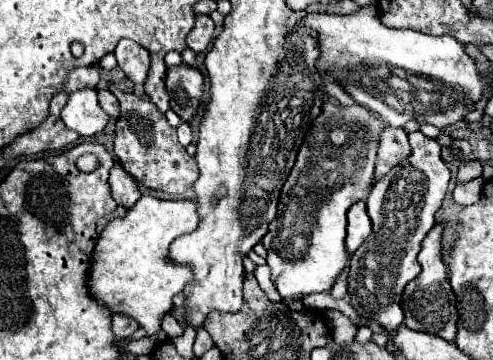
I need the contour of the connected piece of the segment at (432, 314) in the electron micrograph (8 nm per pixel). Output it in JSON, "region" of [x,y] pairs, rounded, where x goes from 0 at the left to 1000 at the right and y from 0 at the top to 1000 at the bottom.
{"region":[[[880,625],[872,647],[860,658],[856,692],[848,703],[848,731],[856,736],[856,758],[828,786],[815,819],[815,847],[828,847],[828,881],[819,892],[824,908],[844,914],[844,919],[868,919],[872,931],[897,936],[905,947],[925,942],[925,897],[929,897],[929,858],[925,858],[925,825],[909,781],[905,736],[897,725],[892,703],[892,647],[897,625]]]}

